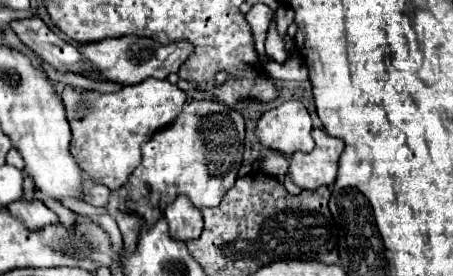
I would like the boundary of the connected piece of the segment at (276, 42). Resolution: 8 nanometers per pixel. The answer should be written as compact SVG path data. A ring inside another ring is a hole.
M274 23L268 29L268 39L266 39L266 55L278 63L284 63L288 59L288 53L284 51L284 37L280 37L274 29Z

